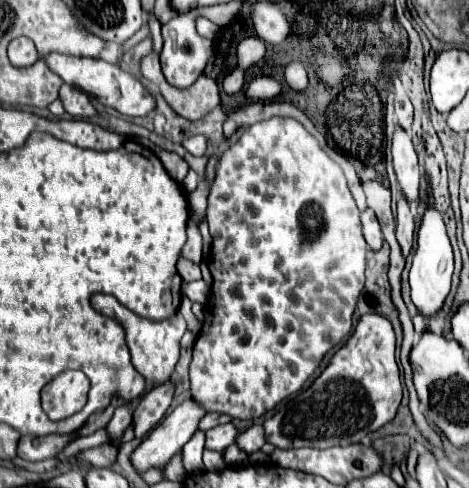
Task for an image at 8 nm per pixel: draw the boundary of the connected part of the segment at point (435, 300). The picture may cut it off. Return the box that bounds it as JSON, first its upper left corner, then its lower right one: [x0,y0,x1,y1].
[409,175,453,333]

